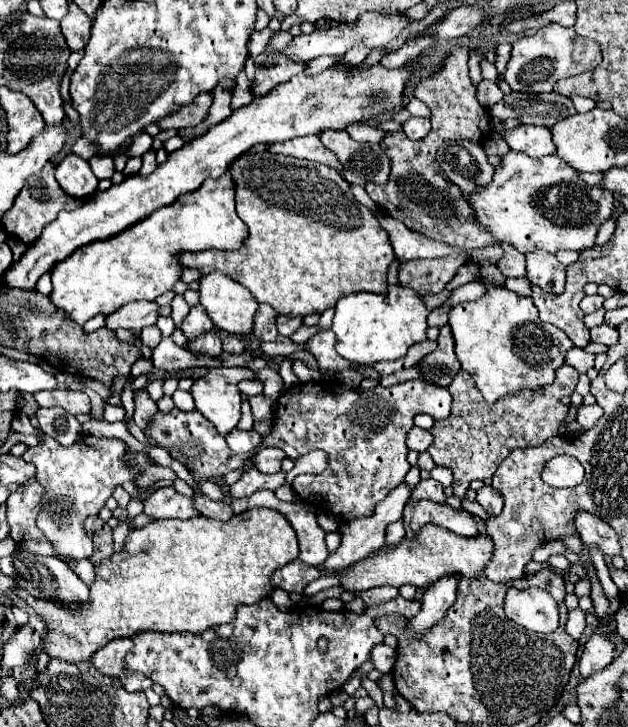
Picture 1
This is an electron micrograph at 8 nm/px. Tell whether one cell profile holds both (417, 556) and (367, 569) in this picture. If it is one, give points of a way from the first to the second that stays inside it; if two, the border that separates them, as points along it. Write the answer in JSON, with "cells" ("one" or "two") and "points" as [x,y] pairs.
{"cells":"one","points":[[392,562]]}

